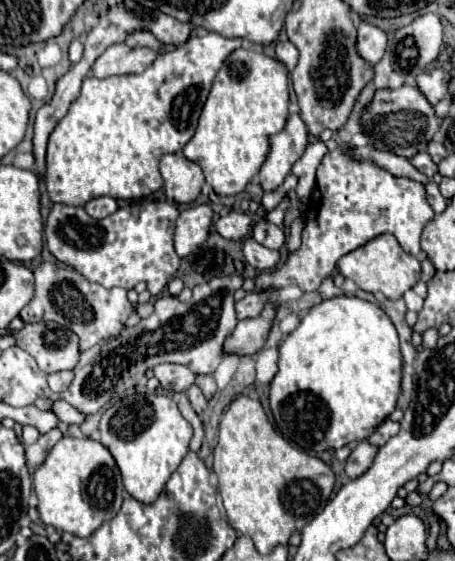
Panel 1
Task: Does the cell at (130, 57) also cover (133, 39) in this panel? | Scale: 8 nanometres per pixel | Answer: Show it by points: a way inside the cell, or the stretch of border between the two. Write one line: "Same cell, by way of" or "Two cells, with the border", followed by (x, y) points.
Two cells, with the border (125, 43), (128, 46), (131, 46), (132, 48), (148, 47), (153, 48), (153, 51), (159, 51), (159, 49), (161, 48), (161, 43)

